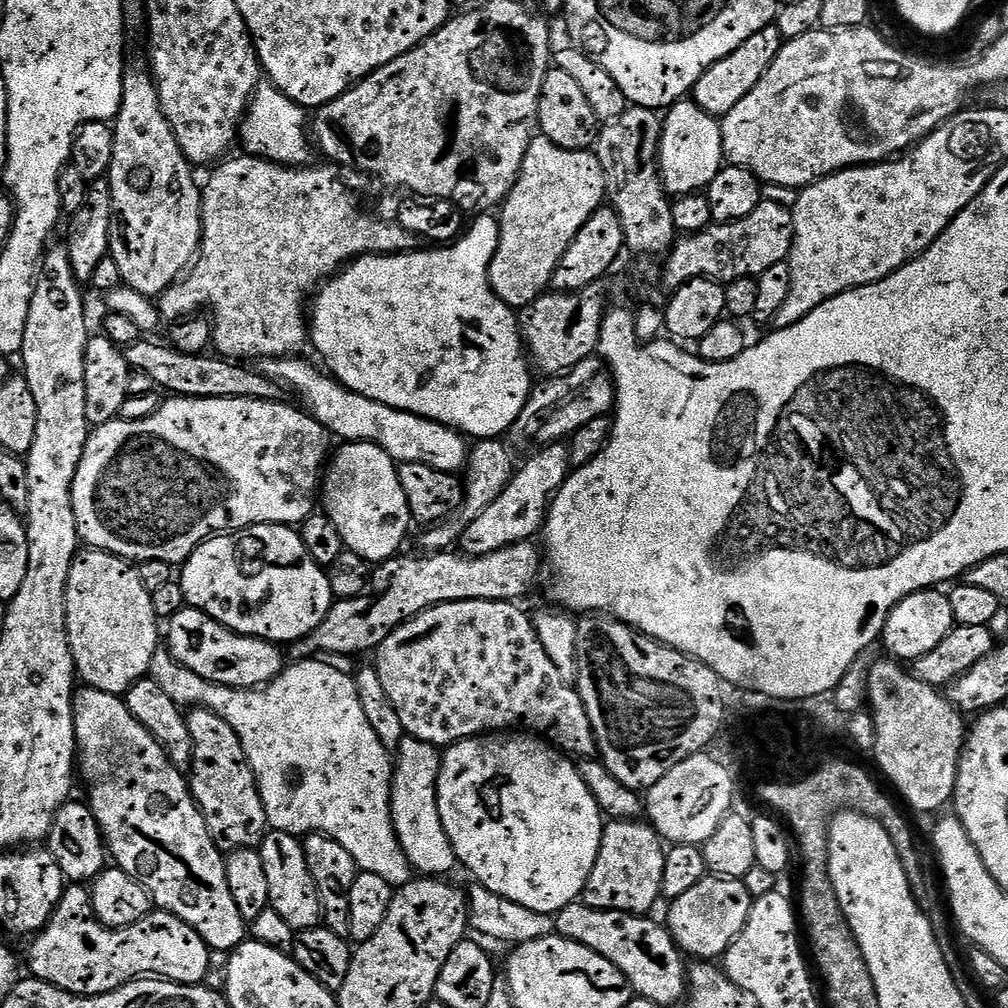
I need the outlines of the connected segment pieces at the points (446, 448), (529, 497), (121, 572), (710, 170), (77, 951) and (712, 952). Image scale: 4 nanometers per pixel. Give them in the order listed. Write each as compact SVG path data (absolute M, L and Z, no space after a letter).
M304 358L261 360L258 370L285 389L293 388L304 399L303 407L333 437L341 436L339 439L344 442L376 444L391 460L400 464L425 464L434 470L453 474L459 473L467 465L470 448L465 437L455 428L359 396L327 371L319 372L314 365L300 359Z
M557 442L546 444L539 449L528 461L521 463L512 474L512 481L498 494L494 506L482 510L458 541L458 548L463 555L481 556L494 554L494 550L502 550L511 544L523 544L533 539L532 535L543 529L544 521L548 518L548 505L556 496L556 491L568 479L570 465L568 462L568 444Z
M81 551L70 566L66 630L77 677L87 687L119 697L148 676L150 658L162 644L162 628L154 614L152 594L142 586L139 571L109 552Z
M688 98L667 109L660 133L660 179L673 197L707 189L725 164L722 130L717 117L706 114Z
M84 886L65 887L64 897L56 907L56 913L52 915L48 925L36 933L31 944L28 968L32 972L29 973L35 979L44 980L75 996L101 996L118 990L131 980L141 978L159 978L172 980L175 984L200 986L207 981L204 979L208 976L208 967L212 964L213 956L207 942L189 924L163 910L153 910L145 920L129 928L107 928L93 915L92 893Z
M709 874L698 886L686 890L682 898L671 901L666 927L681 953L696 956L692 958L700 962L712 962L723 957L738 934L742 934L746 918L750 918L752 902L743 880L727 880L725 876Z

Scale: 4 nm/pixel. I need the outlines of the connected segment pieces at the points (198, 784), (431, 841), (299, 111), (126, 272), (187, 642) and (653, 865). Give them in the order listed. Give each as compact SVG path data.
M193 708L187 713L188 729L192 739L192 770L190 773L190 787L192 797L200 808L200 813L206 818L206 826L214 838L216 847L227 854L239 848L259 849L268 835L268 819L266 806L262 802L262 794L256 785L254 770L250 770L246 750L242 750L242 742L238 734L234 734L230 724L218 714L209 712L206 708Z
M405 738L399 746L398 755L394 760L392 777L392 825L398 842L417 873L428 878L447 877L447 872L457 867L458 861L438 814L436 783L441 753L432 744Z
M271 86L257 88L244 123L240 126L238 140L241 145L244 143L243 151L247 155L271 160L273 164L304 166L309 163L310 132L306 127L305 109Z
M141 58L141 60L134 61L133 64L131 61L124 69L124 93L122 94L120 112L115 118L112 133L114 134L114 158L110 162L110 170L106 179L112 187L112 201L116 207L115 219L118 221L118 235L113 239L110 257L118 264L121 278L127 287L138 290L138 294L143 296L159 298L168 287L177 283L187 273L188 269L192 267L200 251L200 236L204 232L204 223L202 222L202 210L200 209L201 185L199 183L196 185L196 180L192 177L193 165L185 160L184 151L178 146L176 131L172 129L166 114L162 110L160 95L156 89L156 79L151 74L150 64L147 59Z
M185 606L166 624L166 647L182 666L194 670L211 684L231 688L262 688L286 667L286 656L271 640L259 640L256 636L239 636L210 618L202 610Z
M635 819L605 823L598 858L590 870L590 878L582 893L583 903L592 908L605 908L615 912L651 913L656 900L661 899L665 851L662 838L647 822Z

